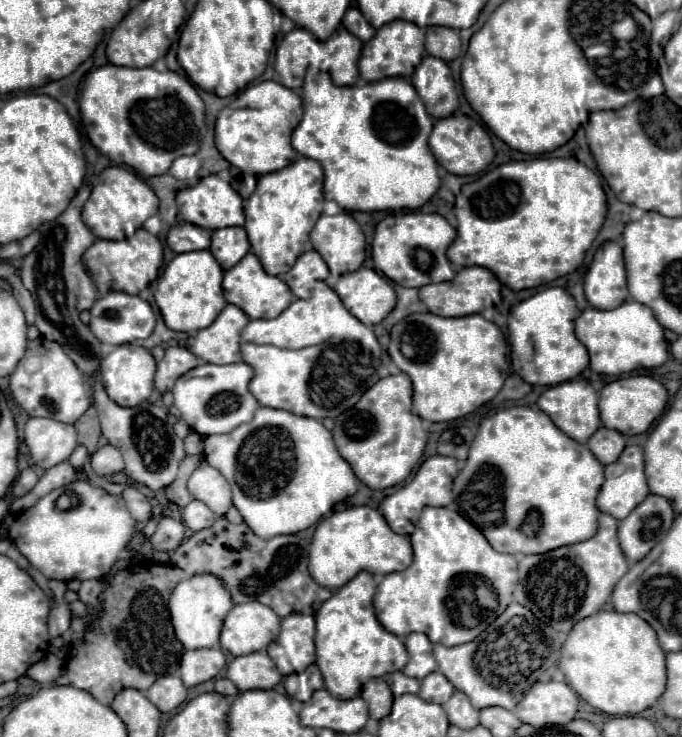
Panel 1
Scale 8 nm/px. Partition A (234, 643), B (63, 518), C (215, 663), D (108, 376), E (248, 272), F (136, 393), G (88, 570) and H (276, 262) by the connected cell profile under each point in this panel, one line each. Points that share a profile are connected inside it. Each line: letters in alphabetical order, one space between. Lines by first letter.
A
B G
C
D F
E
H

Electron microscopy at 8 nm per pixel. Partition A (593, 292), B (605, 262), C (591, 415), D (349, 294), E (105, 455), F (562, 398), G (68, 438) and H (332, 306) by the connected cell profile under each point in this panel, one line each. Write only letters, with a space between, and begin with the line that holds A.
A B
C F
D
E
G
H

